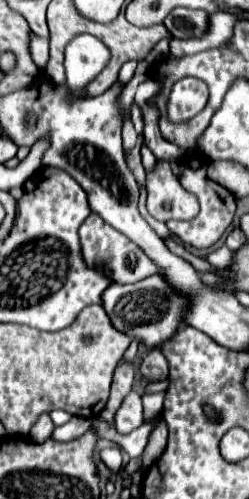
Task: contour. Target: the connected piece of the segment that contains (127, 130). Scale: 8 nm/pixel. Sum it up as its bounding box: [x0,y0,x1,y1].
[121,119,138,152]

